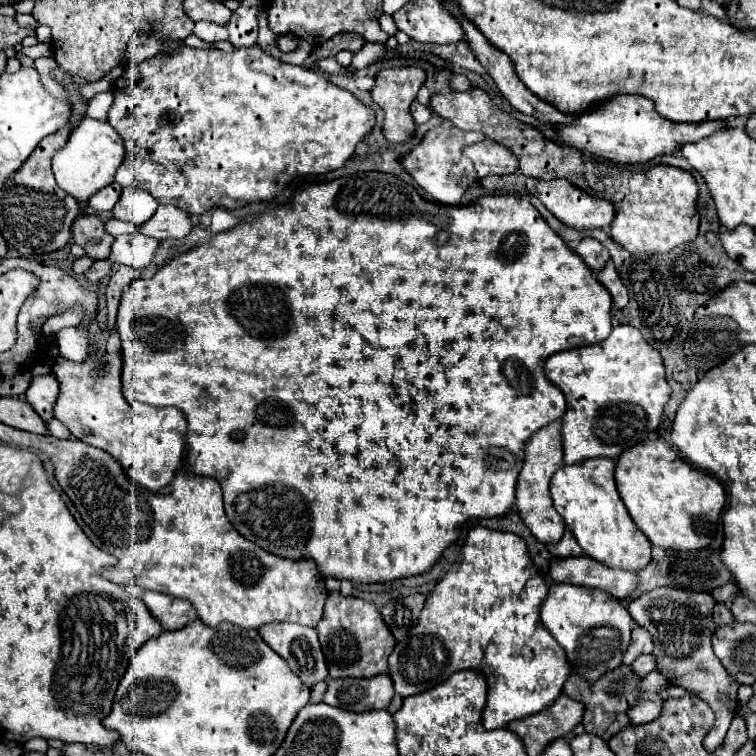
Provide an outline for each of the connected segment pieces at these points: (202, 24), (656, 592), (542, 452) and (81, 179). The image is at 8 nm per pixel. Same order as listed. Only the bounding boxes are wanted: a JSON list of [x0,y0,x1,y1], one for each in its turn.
[[194,21,228,43],[628,589,740,753],[514,419,564,543],[52,117,126,201]]

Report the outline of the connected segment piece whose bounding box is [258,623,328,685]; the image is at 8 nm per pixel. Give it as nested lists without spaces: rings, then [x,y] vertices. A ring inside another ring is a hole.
[[[270,623],[258,633],[266,645],[270,645],[290,665],[290,669],[298,673],[302,683],[316,685],[328,677],[328,665],[314,627],[296,623]]]

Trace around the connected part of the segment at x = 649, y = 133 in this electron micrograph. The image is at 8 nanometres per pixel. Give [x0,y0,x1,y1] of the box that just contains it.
[558,95,728,165]

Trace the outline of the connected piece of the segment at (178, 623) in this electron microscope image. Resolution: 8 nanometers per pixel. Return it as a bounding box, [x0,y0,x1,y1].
[140,591,196,631]

